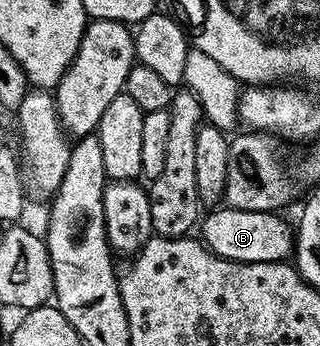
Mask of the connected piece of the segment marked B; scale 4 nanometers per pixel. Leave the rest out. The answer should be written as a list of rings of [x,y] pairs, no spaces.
[[[218,206],[204,216],[199,223],[199,238],[206,243],[219,257],[227,257],[227,261],[243,261],[244,263],[283,263],[294,254],[295,231],[280,219],[280,214],[271,211],[248,211],[234,207]]]

